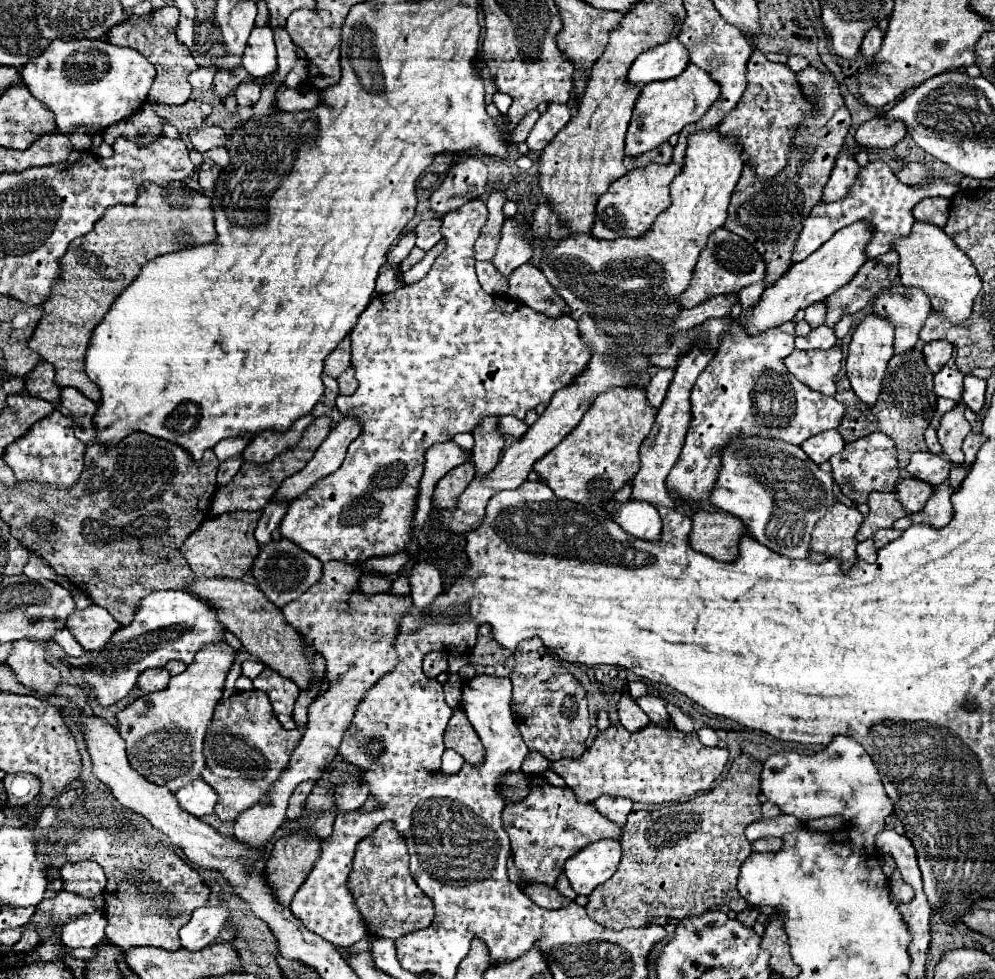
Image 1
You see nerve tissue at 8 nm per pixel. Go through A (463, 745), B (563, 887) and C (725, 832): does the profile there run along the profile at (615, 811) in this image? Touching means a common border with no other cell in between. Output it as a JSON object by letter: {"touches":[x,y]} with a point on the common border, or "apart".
{"A":"apart","B":"apart","C":{"touches":[628,817]}}

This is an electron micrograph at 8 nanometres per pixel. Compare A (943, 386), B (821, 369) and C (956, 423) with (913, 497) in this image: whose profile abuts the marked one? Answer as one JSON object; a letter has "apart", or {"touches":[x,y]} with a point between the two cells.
{"A":"apart","B":"apart","C":"apart"}

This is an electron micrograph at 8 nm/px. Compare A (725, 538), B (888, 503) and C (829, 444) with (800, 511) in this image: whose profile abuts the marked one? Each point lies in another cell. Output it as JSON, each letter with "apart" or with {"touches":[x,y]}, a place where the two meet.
{"A":{"touches":[734,516]},"B":"apart","C":{"touches":[808,456]}}

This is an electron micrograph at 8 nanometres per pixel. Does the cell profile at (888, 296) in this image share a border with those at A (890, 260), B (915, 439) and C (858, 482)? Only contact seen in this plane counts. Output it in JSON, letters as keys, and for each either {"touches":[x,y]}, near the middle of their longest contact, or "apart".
{"A":{"touches":[885,288]},"B":{"touches":[906,352]},"C":"apart"}

